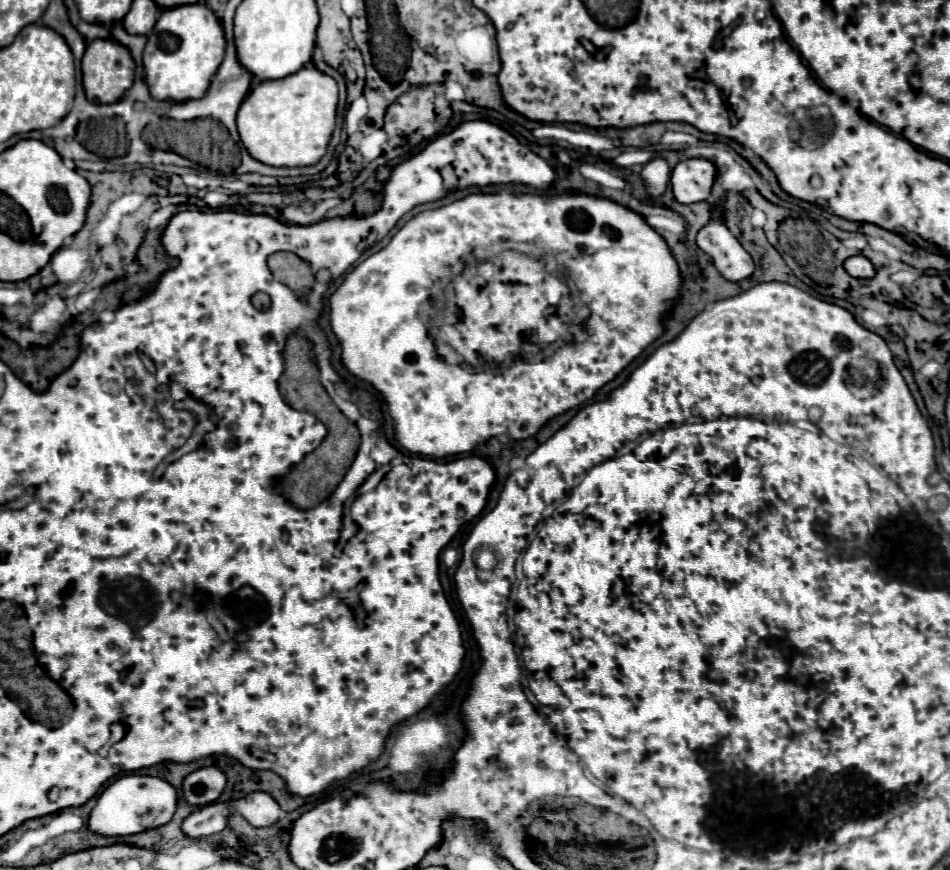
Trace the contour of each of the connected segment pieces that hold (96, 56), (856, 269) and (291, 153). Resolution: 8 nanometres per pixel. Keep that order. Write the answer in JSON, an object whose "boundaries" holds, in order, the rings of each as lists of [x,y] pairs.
{"boundaries":[[[[94,39],[88,43],[82,59],[82,83],[86,97],[94,103],[114,103],[118,101],[134,83],[134,59],[128,47],[114,39]]],[[[854,255],[854,257],[848,257],[844,261],[844,269],[848,275],[852,277],[860,277],[860,279],[868,279],[872,277],[876,271],[874,271],[874,265],[864,257],[864,255]]],[[[312,65],[274,81],[260,81],[238,109],[238,133],[248,153],[274,167],[314,165],[328,147],[336,125],[338,85]]]]}

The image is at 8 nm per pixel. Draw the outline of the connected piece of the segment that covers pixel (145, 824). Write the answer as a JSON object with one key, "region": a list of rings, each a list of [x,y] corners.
{"region":[[[136,773],[122,775],[116,781],[112,781],[98,797],[98,803],[90,813],[88,827],[94,833],[104,835],[104,837],[134,835],[134,833],[146,831],[146,829],[166,825],[172,819],[172,815],[176,813],[176,801],[178,801],[176,789],[160,777],[136,775]]]}

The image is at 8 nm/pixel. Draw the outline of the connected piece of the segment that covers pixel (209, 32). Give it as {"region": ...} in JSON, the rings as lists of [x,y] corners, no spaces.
{"region":[[[198,1],[162,11],[152,33],[148,33],[148,43],[144,49],[146,83],[152,97],[162,101],[186,101],[202,97],[210,85],[210,77],[224,59],[224,51],[224,29],[206,3]]]}

